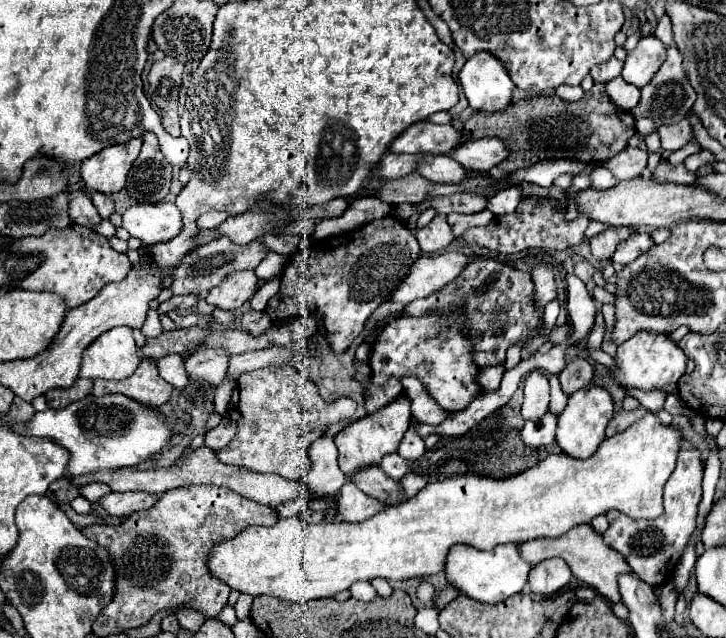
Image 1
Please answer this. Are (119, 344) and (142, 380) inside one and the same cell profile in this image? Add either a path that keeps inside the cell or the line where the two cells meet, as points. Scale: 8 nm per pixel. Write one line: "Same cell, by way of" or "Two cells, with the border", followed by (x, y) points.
Two cells, with the border (93, 380), (106, 379), (122, 381), (123, 379), (131, 378), (131, 375), (135, 374), (137, 367), (141, 364), (142, 359)

